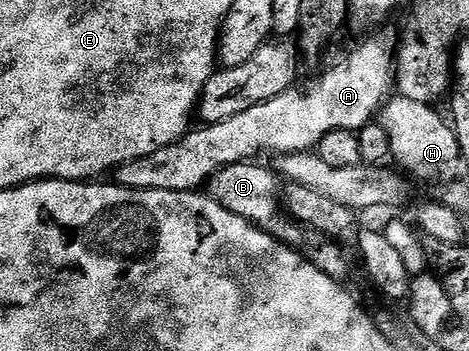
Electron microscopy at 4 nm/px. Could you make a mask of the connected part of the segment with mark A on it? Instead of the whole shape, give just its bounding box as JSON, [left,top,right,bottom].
[115,29,399,191]

